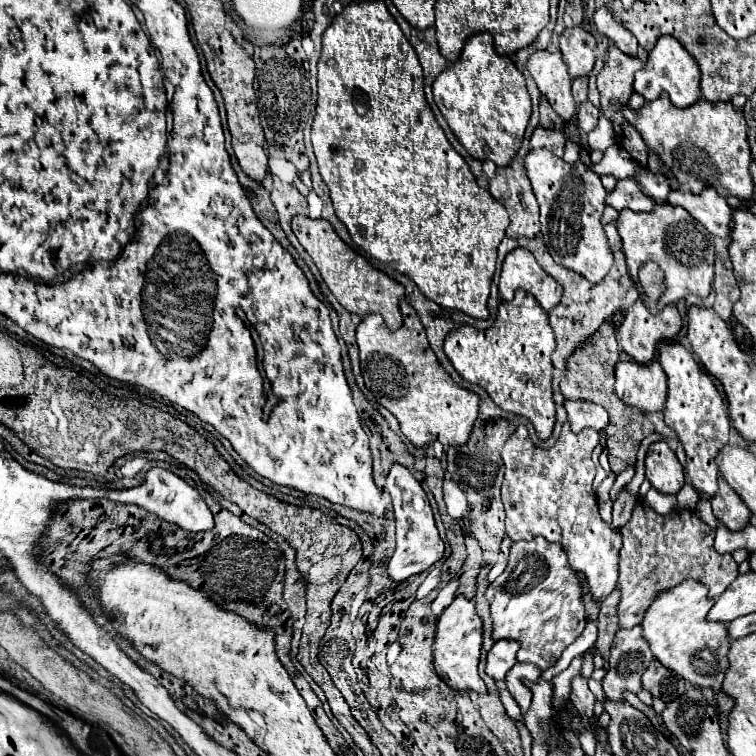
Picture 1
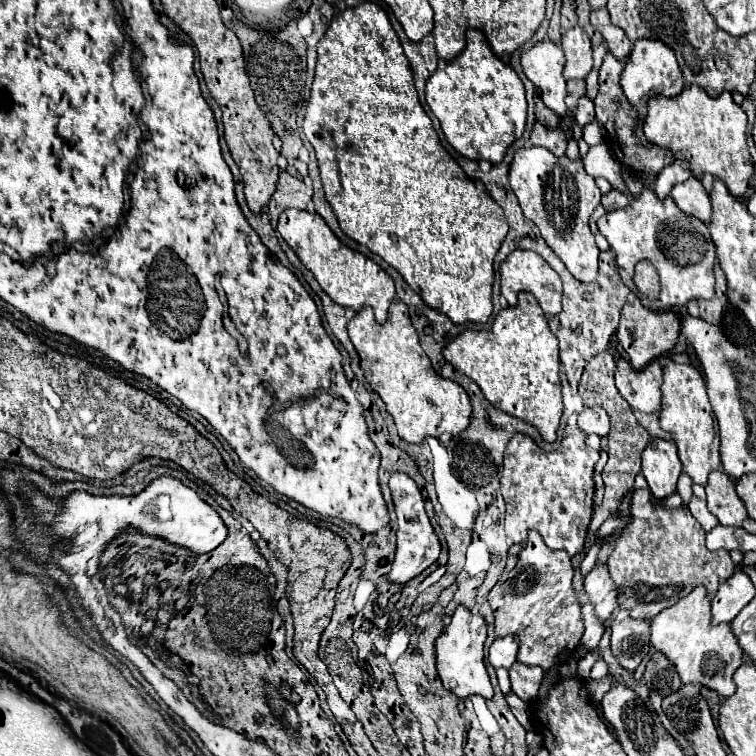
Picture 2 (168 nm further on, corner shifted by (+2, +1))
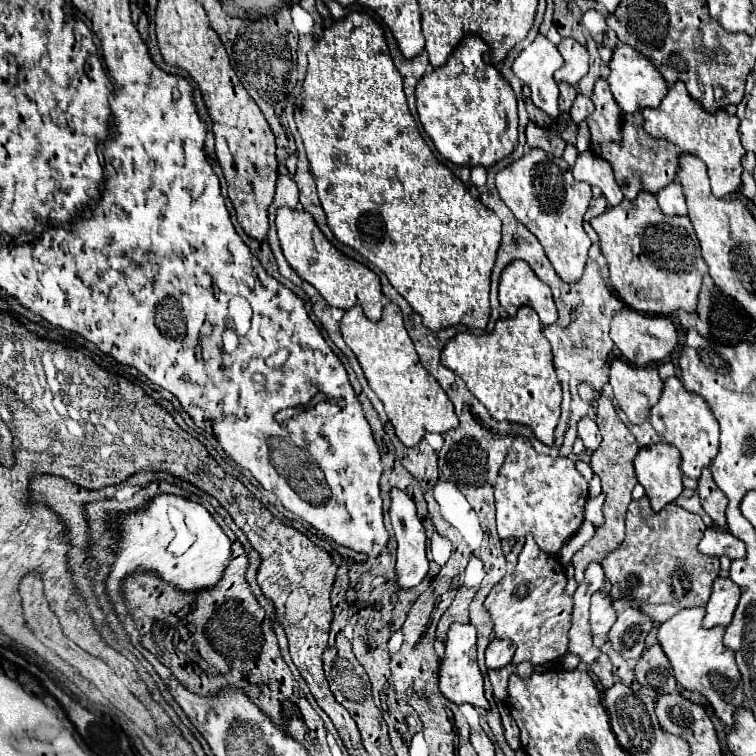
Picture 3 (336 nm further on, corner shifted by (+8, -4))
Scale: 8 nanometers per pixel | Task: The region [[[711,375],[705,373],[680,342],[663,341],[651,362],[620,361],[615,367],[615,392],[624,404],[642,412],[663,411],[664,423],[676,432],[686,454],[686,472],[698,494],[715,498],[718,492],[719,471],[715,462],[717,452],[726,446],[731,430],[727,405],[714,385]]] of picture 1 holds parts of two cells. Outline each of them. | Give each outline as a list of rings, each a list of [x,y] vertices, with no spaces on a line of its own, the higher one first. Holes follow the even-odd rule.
[[[663,341],[657,347],[657,362],[667,376],[667,397],[663,408],[666,426],[676,432],[686,454],[686,472],[698,494],[715,498],[718,492],[719,471],[715,462],[717,452],[726,446],[731,430],[727,405],[714,385],[711,375],[705,373],[680,342]]]
[[[656,358],[644,364],[619,360],[615,367],[615,392],[624,404],[639,408],[642,412],[663,411],[667,397],[666,373]]]

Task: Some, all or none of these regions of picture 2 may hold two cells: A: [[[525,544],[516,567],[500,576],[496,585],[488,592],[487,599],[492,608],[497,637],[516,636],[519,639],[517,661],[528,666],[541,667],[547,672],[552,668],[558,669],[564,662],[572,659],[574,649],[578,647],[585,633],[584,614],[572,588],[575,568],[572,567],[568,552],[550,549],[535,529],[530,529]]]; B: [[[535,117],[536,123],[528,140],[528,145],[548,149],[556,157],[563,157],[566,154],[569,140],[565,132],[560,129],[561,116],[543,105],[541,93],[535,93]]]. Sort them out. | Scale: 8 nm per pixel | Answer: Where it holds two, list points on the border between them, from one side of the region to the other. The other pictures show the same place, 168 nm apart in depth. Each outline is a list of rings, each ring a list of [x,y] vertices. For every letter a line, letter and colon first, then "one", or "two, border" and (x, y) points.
A: one
B: two, border (537, 120), (551, 128), (559, 127)

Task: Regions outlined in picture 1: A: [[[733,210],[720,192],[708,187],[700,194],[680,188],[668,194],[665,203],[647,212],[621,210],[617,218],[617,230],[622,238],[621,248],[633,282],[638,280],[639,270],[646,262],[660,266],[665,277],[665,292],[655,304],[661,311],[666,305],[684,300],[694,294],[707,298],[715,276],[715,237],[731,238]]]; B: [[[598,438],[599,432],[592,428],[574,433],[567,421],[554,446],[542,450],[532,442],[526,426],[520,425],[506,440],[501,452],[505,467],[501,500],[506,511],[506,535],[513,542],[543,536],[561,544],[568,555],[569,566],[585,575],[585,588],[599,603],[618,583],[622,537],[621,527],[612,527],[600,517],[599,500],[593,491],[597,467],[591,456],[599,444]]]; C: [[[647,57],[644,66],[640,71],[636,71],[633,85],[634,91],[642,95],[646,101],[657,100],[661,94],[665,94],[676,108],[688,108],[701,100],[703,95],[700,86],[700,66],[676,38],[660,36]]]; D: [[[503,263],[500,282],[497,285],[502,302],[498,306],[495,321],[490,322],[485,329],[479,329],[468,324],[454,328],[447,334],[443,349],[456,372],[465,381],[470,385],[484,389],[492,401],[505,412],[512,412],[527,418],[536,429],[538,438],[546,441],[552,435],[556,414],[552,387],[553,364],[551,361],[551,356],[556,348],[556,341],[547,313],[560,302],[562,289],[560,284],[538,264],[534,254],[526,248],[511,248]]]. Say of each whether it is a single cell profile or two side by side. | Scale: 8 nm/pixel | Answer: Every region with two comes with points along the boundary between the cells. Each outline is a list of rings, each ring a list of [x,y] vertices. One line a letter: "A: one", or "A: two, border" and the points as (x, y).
A: two, border (666, 202), (683, 207), (714, 237)
B: one
C: one
D: two, border (502, 300), (511, 299), (514, 293), (521, 288), (527, 291), (546, 313)

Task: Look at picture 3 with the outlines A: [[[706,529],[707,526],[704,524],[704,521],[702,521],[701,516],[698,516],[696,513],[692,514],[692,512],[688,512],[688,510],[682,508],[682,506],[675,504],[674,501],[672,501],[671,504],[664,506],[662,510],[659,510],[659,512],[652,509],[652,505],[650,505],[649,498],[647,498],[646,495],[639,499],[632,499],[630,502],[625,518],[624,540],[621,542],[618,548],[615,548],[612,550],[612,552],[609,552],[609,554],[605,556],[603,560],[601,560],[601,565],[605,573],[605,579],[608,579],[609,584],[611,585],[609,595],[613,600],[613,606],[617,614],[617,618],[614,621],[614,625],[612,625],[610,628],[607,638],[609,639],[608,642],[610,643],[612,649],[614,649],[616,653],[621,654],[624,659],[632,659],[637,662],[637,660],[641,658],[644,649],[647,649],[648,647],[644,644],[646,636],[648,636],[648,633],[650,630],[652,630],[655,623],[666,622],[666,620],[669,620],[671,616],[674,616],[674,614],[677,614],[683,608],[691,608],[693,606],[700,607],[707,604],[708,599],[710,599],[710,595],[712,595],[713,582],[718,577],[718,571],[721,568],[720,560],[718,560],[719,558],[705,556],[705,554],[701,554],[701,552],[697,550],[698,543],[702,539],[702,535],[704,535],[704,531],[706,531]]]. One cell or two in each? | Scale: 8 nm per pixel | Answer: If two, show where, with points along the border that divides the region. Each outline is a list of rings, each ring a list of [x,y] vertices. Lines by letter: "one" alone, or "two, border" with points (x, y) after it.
A: two, border (613, 601), (618, 598), (626, 598), (633, 605), (641, 609), (654, 623)

